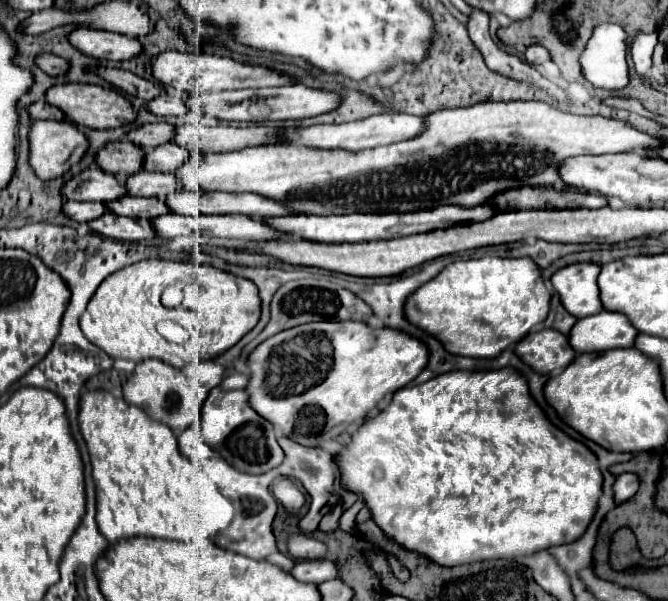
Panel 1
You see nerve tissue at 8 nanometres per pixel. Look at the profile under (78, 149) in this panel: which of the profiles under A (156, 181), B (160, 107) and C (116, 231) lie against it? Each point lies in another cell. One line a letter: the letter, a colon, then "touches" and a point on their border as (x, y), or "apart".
A: apart
B: apart
C: apart

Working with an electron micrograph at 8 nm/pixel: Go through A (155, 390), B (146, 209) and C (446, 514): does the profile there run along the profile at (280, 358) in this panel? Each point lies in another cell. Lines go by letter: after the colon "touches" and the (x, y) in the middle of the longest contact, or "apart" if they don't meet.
A: apart
B: apart
C: touches (399, 388)

